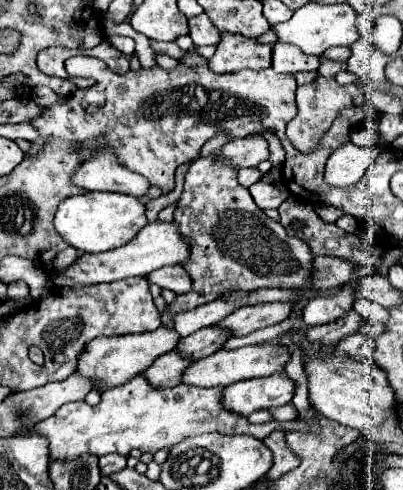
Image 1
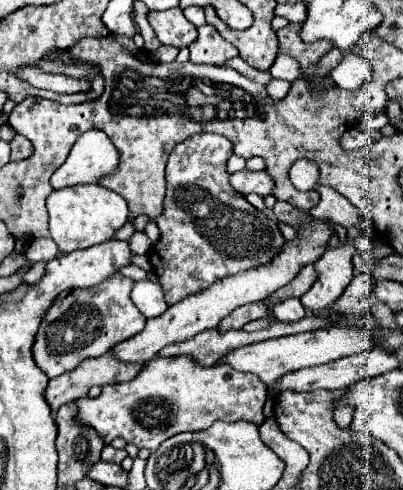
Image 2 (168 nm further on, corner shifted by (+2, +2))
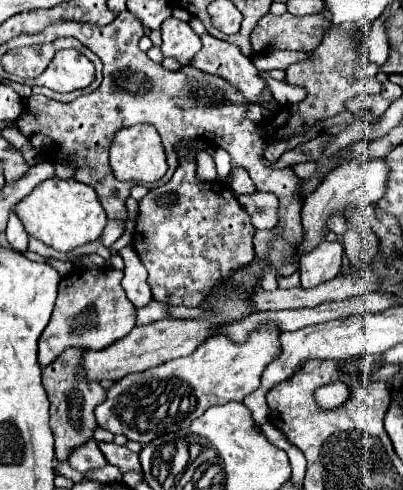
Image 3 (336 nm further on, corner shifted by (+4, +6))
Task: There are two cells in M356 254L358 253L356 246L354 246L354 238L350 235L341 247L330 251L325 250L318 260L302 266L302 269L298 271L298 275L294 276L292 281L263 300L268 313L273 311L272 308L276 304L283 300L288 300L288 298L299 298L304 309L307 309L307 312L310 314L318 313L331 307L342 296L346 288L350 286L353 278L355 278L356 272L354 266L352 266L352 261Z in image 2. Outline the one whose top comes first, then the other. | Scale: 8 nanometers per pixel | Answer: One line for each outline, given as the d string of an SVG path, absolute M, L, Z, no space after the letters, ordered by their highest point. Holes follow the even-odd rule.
M349 235L341 247L325 250L322 256L313 262L318 280L299 298L308 313L326 310L342 296L355 278L356 272L352 261L356 254L358 253L354 246L354 238Z
M311 263L302 266L302 269L298 271L298 275L294 276L292 281L263 300L263 304L266 305L268 313L271 313L273 311L272 308L283 300L288 300L288 298L301 298L301 296L312 288L316 280L318 280L318 274L314 264Z

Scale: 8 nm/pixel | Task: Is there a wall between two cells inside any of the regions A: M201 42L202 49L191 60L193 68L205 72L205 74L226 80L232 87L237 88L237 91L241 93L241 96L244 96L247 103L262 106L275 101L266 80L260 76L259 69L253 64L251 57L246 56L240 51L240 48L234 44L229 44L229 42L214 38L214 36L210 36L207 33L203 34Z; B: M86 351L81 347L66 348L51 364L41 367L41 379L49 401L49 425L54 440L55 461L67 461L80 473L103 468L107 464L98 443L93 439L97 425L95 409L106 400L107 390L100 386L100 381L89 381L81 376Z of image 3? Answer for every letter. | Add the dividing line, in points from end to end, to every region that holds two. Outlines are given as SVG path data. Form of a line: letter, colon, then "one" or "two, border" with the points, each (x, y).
A: one
B: two, border (92, 439), (77, 444), (68, 453), (67, 460)

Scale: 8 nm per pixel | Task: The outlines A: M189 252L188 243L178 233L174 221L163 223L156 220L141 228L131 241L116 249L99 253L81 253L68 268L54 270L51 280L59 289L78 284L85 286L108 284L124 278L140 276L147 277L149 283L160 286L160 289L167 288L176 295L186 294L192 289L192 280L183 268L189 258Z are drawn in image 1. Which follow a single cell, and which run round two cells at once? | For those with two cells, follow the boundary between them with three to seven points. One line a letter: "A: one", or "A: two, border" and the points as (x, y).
A: two, border (182, 265), (168, 264), (157, 267), (146, 276)

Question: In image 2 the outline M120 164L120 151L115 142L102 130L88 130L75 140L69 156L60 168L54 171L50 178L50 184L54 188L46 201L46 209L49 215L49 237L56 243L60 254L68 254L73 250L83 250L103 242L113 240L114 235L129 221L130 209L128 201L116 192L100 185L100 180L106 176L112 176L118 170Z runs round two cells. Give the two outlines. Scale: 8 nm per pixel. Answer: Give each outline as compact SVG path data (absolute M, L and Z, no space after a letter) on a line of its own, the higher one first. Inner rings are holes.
M88 130L75 140L64 164L52 174L50 184L54 189L70 188L81 184L100 185L102 178L117 172L119 164L120 151L117 150L115 142L102 130Z
M81 184L70 188L54 189L46 201L49 215L49 237L56 243L60 254L68 254L73 250L83 250L103 242L113 240L114 235L129 221L130 209L128 201L116 192L97 184Z

